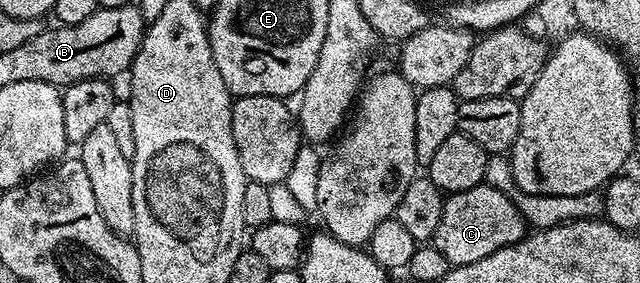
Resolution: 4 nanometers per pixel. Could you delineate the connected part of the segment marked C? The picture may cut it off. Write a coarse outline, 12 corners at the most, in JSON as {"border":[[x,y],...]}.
{"border":[[486,182],[443,201],[433,247],[452,266],[516,244],[529,225]]}

